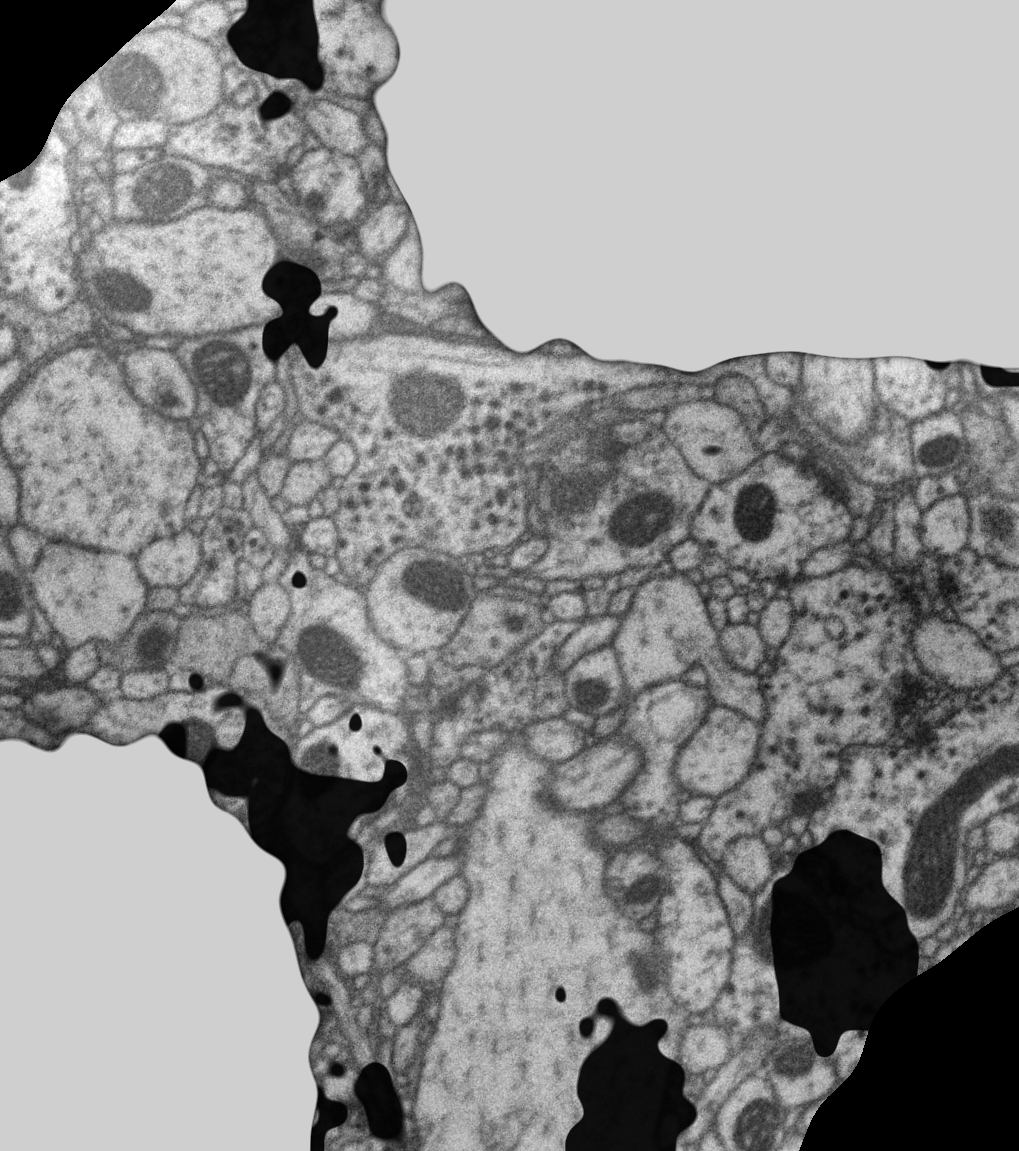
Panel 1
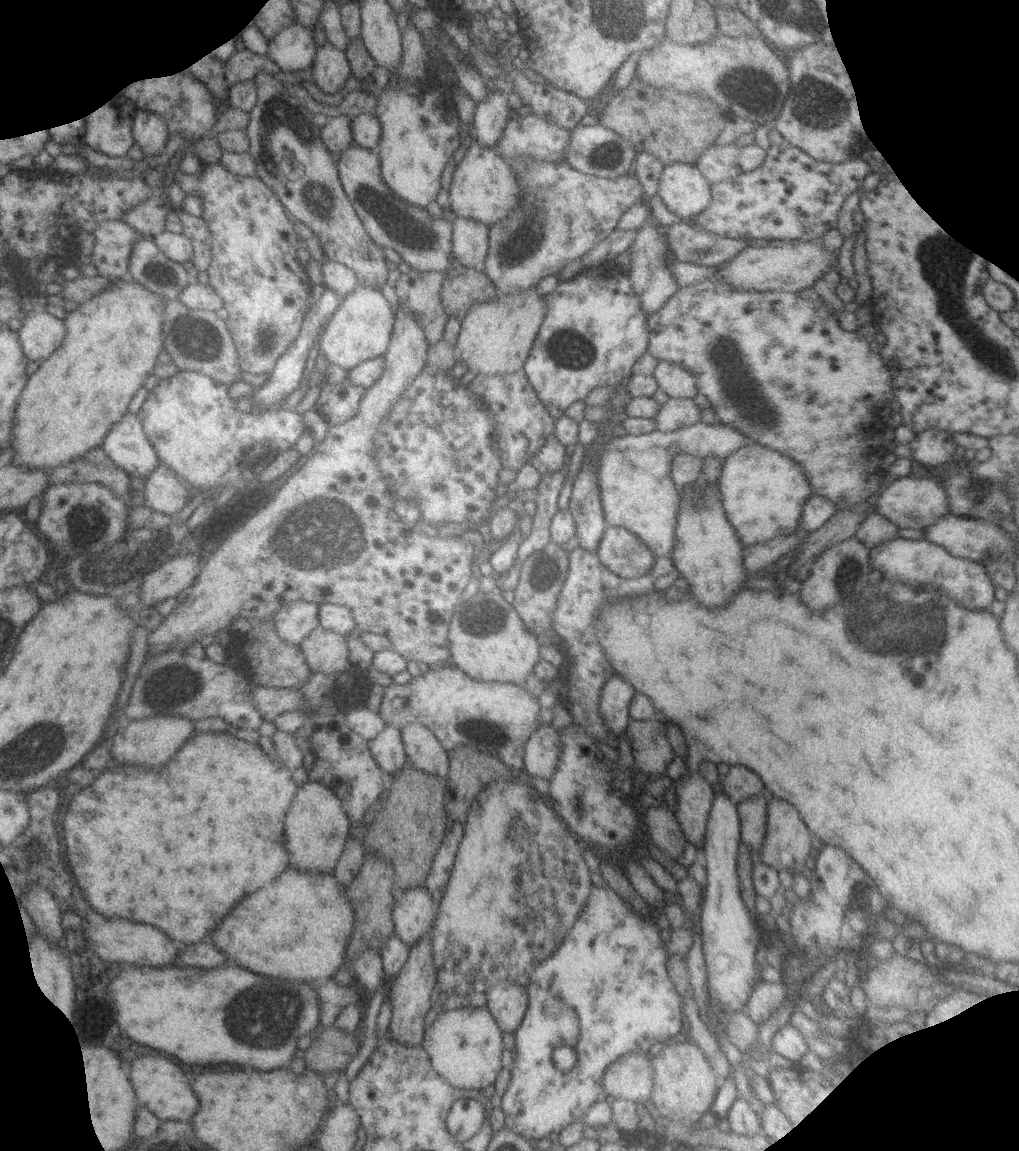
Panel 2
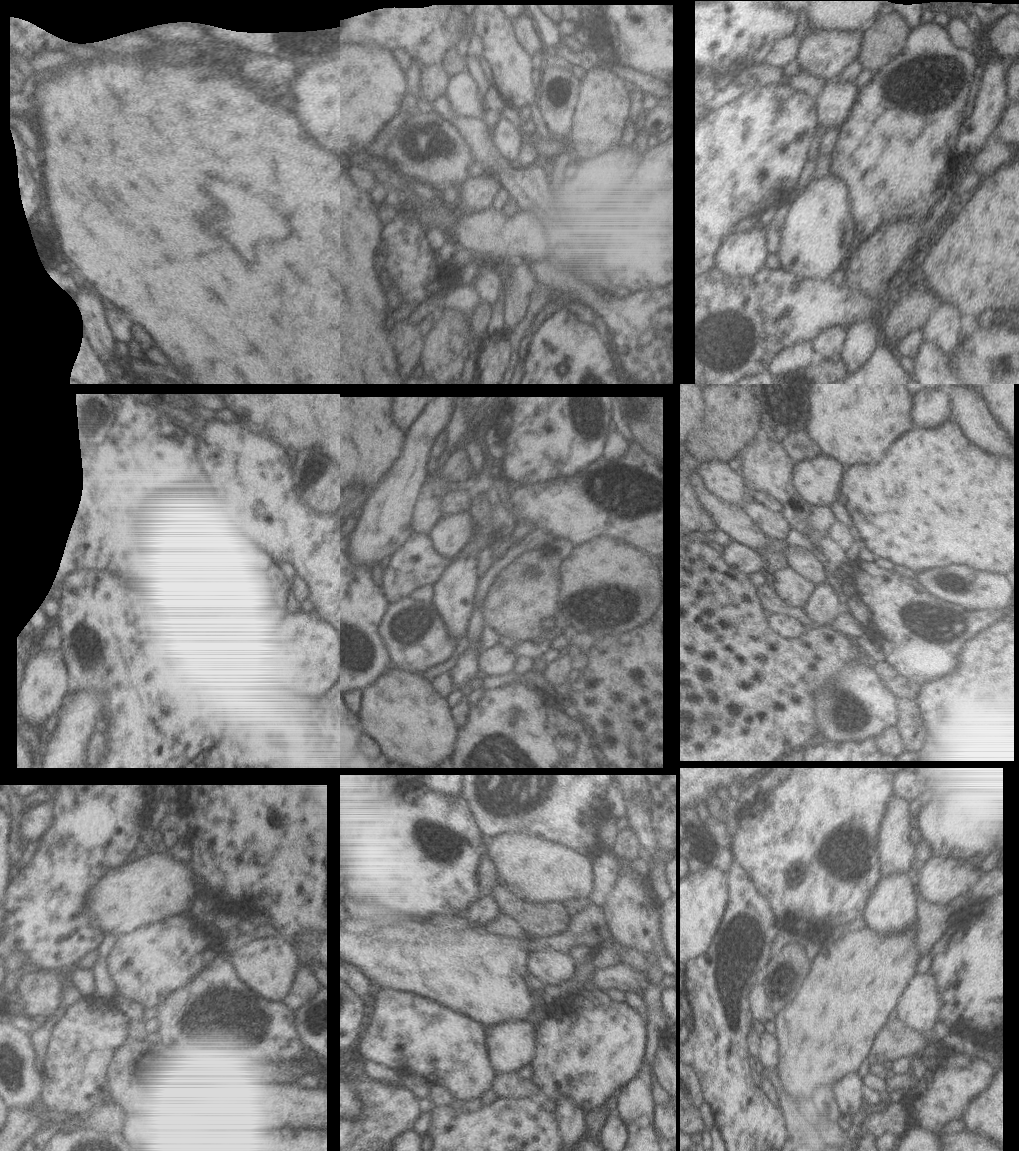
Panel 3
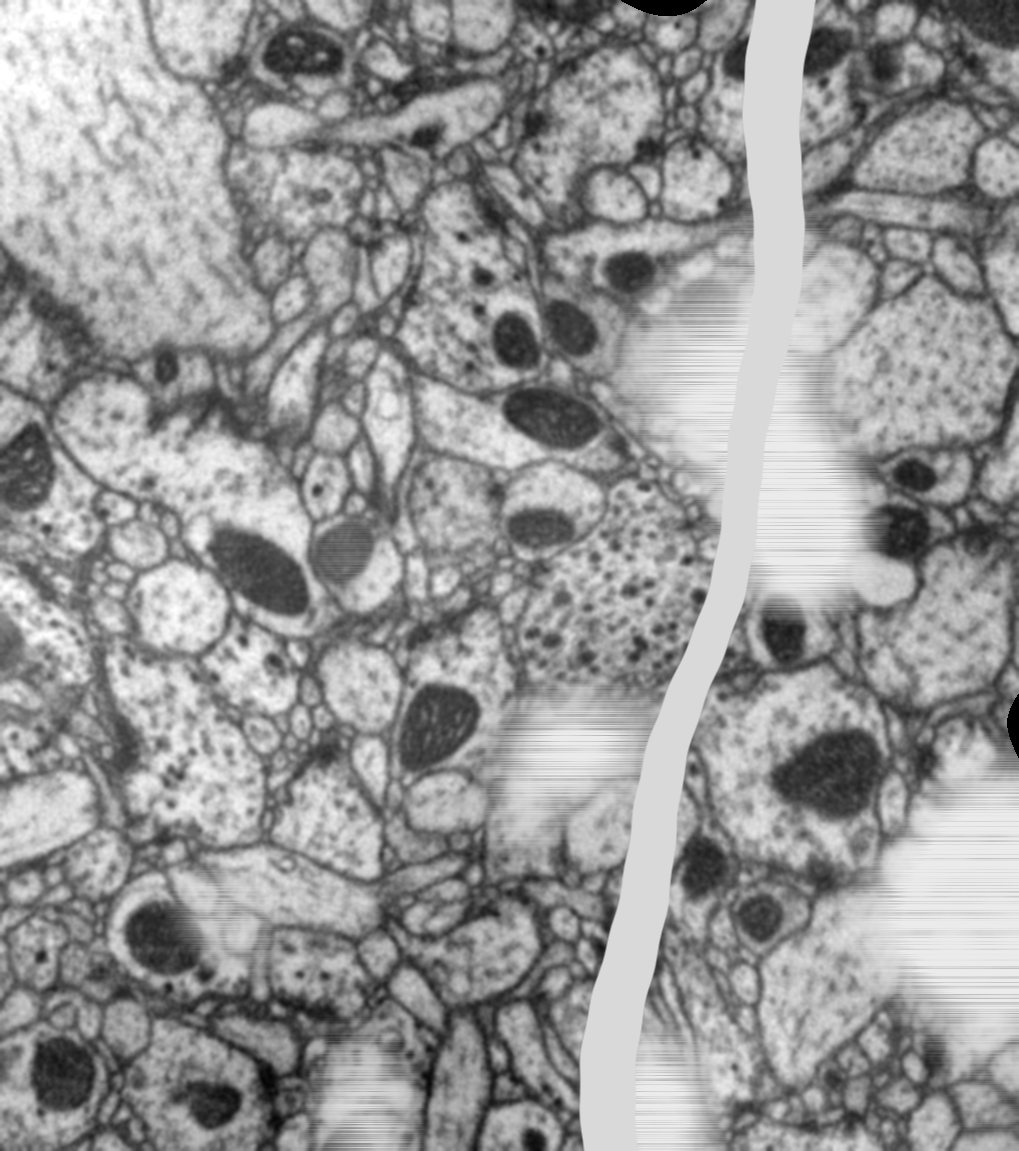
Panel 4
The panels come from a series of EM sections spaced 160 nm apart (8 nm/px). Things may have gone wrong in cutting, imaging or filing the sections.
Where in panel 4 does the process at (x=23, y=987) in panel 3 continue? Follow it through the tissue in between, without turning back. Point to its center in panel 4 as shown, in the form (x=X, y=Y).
(x=27, y=887)

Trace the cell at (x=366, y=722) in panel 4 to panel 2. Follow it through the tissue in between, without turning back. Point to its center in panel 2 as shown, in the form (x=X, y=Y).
(x=636, y=496)

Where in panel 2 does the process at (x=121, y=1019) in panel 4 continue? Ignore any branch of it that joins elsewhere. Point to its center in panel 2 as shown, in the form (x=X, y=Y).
(x=691, y=19)

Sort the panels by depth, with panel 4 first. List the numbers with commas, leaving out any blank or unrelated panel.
4, 3, 1, 2

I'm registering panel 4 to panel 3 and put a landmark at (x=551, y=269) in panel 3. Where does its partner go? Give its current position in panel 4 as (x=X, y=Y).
(x=444, y=175)

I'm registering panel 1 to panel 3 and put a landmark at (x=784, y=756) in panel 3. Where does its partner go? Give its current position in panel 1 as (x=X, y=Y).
(x=443, y=345)

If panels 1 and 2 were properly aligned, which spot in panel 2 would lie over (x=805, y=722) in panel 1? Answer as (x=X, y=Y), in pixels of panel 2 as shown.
(x=794, y=398)

